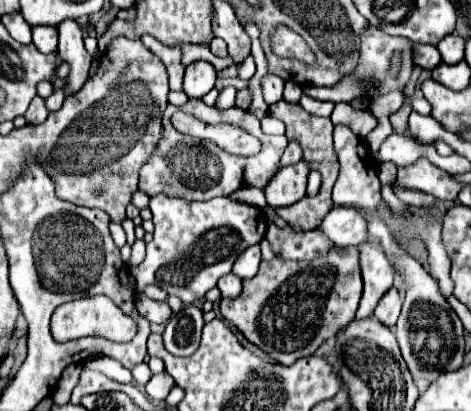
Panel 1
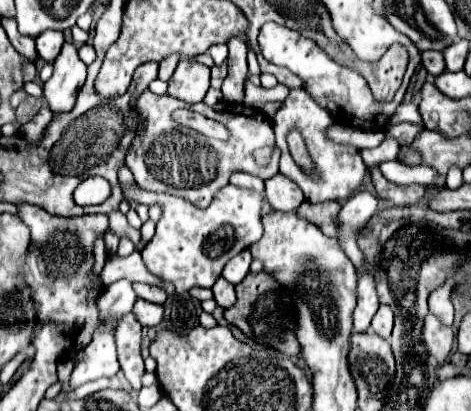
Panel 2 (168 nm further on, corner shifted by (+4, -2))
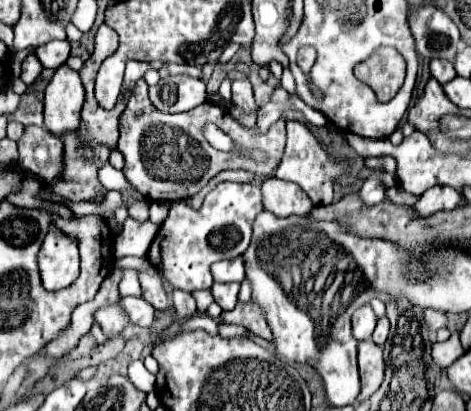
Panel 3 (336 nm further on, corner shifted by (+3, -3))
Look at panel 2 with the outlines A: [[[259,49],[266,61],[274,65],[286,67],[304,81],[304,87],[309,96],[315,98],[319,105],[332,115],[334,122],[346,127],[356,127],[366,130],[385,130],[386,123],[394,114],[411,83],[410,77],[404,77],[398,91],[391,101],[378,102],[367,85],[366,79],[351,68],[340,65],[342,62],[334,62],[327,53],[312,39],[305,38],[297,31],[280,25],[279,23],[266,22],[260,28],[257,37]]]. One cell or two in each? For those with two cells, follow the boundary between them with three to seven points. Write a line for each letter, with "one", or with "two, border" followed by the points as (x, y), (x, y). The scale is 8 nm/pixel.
A: one

